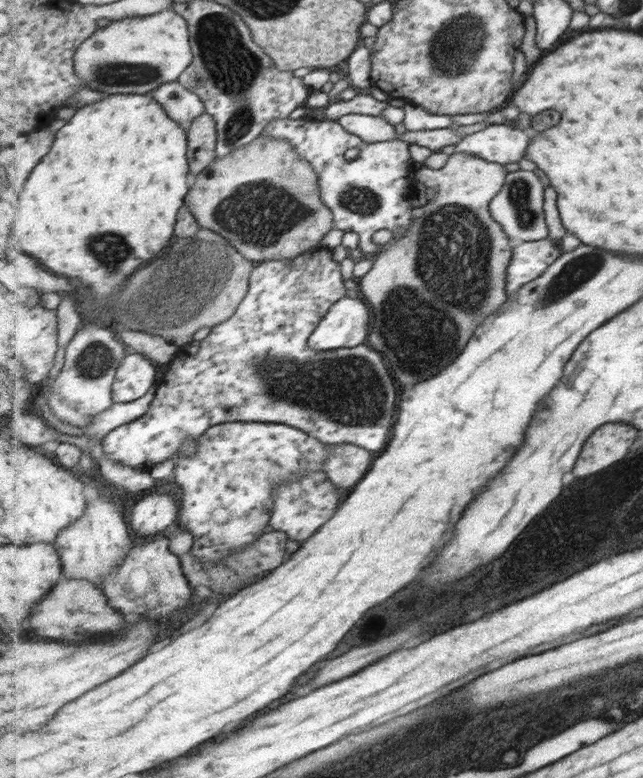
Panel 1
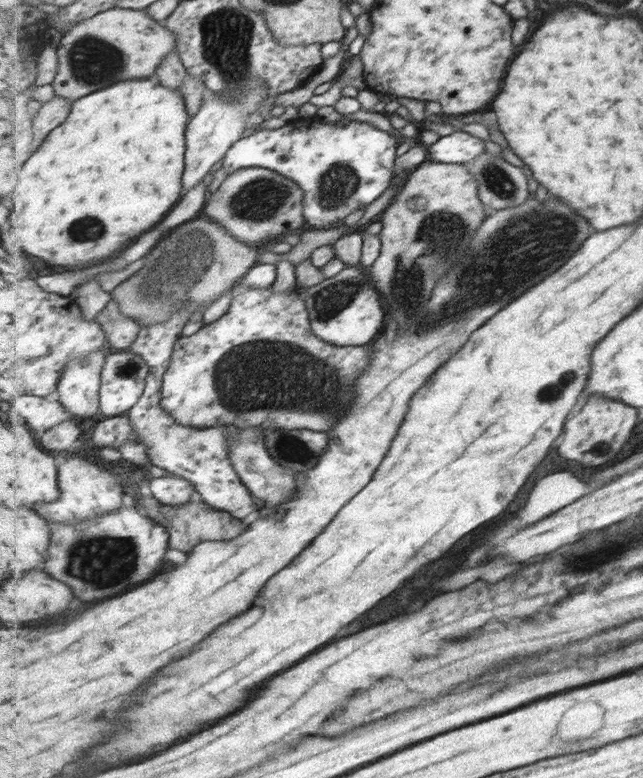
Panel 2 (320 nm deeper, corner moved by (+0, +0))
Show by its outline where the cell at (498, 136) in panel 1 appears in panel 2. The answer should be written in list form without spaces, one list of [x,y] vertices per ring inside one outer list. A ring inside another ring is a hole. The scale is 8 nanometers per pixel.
[[[455,131],[450,135],[443,135],[427,147],[429,160],[447,164],[466,164],[485,152],[485,140],[463,131]]]

